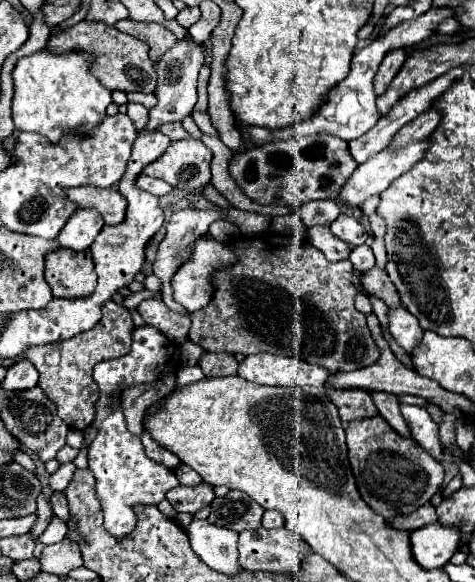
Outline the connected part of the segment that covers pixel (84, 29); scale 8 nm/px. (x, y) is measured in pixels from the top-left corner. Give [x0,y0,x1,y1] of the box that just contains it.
[46,21,156,93]

